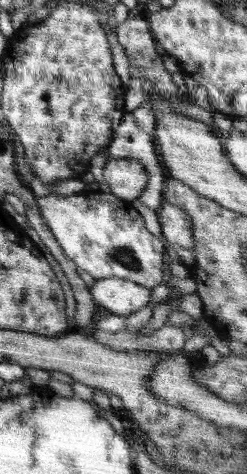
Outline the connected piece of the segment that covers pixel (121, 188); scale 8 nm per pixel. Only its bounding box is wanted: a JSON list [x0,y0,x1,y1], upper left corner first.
[100,158,148,203]

